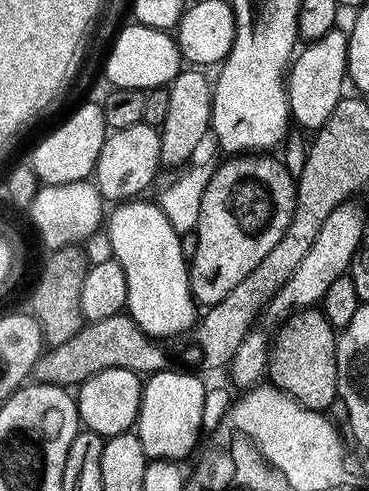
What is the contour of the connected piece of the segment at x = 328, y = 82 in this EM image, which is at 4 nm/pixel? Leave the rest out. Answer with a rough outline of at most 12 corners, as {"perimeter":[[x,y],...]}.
{"perimeter":[[331,29],[295,54],[288,112],[321,129],[345,96],[348,33]]}

